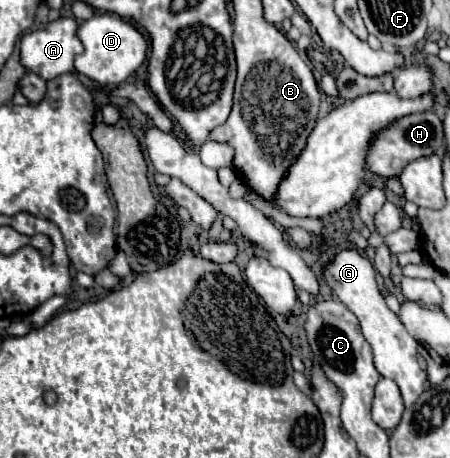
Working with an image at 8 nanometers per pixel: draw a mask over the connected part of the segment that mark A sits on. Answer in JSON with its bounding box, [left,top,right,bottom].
[20,18,84,80]

